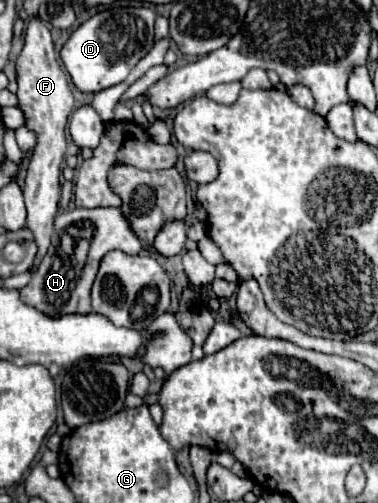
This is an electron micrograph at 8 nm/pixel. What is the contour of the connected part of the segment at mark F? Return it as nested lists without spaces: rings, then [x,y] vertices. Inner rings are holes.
[[[32,18],[28,22],[26,44],[18,56],[16,72],[18,72],[20,108],[28,118],[26,126],[30,130],[38,132],[38,144],[34,148],[30,168],[26,174],[26,184],[24,184],[24,202],[26,202],[26,212],[28,212],[26,228],[34,234],[34,240],[38,244],[38,252],[36,252],[34,264],[30,268],[36,268],[42,262],[42,258],[50,246],[50,236],[54,230],[54,216],[58,212],[58,200],[60,200],[60,170],[62,170],[64,152],[66,152],[64,126],[66,126],[68,114],[74,106],[68,76],[56,62],[50,30],[46,28],[46,24],[42,24],[36,18]]]

